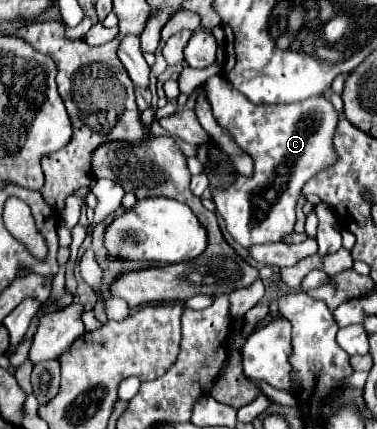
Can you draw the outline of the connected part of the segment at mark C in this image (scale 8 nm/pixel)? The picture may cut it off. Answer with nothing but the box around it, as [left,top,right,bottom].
[204,76,338,248]

